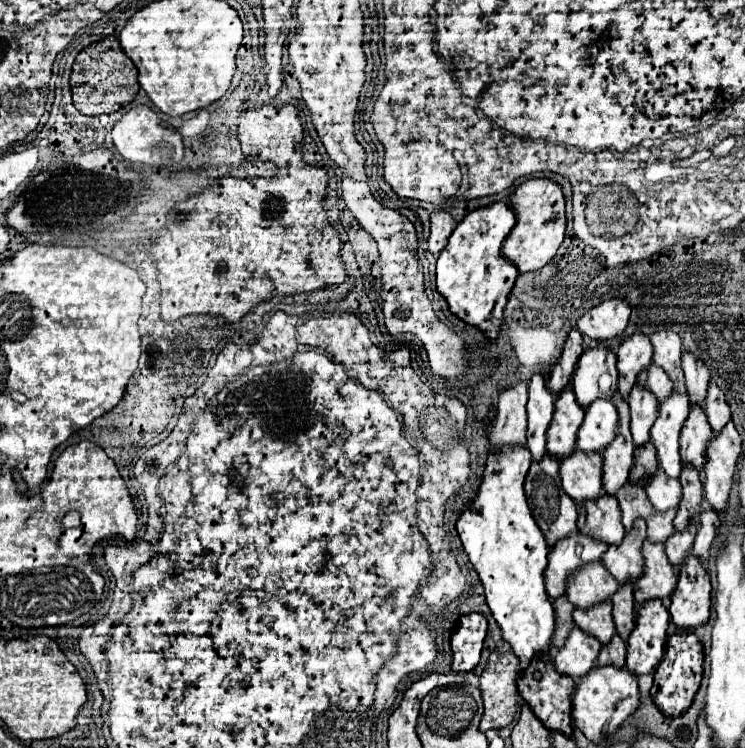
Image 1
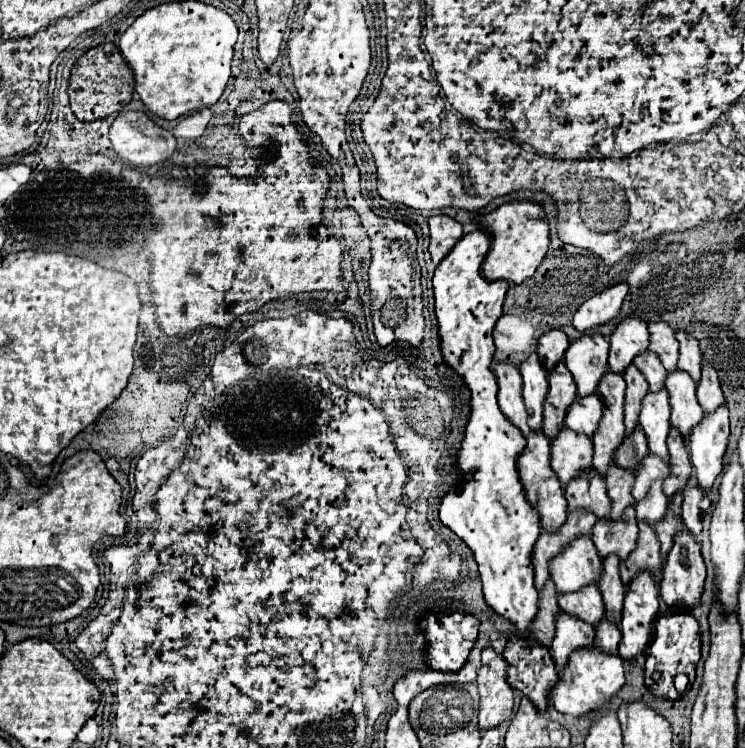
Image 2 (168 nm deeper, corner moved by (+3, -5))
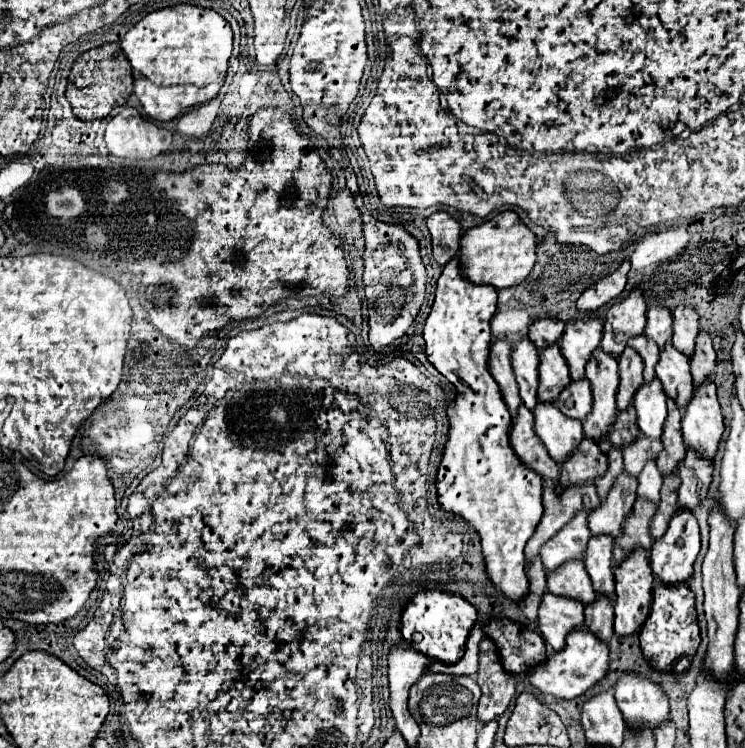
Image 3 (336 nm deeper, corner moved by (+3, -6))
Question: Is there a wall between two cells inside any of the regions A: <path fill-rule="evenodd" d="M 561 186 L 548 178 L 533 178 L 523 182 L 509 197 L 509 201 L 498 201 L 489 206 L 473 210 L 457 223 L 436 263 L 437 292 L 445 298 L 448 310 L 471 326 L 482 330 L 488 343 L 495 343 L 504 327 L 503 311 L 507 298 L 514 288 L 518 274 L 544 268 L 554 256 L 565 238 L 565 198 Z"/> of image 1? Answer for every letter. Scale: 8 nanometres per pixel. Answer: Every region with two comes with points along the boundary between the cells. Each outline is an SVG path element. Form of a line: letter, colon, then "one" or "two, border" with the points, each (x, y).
A: two, border (508, 203), (515, 221), (500, 245), (500, 251), (520, 273)

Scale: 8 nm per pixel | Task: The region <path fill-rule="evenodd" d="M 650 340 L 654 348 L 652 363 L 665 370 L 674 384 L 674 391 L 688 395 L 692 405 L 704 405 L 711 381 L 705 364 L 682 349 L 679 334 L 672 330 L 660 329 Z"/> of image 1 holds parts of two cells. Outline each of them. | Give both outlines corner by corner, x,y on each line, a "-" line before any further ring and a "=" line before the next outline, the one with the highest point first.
660,329
651,337
651,344
654,348
652,363
665,370
669,379
674,384
674,391
687,395
685,377
682,370
682,340
679,334
672,330
=
682,352
682,370
687,387
687,395
692,405
702,406
707,398
710,372
700,359
690,352

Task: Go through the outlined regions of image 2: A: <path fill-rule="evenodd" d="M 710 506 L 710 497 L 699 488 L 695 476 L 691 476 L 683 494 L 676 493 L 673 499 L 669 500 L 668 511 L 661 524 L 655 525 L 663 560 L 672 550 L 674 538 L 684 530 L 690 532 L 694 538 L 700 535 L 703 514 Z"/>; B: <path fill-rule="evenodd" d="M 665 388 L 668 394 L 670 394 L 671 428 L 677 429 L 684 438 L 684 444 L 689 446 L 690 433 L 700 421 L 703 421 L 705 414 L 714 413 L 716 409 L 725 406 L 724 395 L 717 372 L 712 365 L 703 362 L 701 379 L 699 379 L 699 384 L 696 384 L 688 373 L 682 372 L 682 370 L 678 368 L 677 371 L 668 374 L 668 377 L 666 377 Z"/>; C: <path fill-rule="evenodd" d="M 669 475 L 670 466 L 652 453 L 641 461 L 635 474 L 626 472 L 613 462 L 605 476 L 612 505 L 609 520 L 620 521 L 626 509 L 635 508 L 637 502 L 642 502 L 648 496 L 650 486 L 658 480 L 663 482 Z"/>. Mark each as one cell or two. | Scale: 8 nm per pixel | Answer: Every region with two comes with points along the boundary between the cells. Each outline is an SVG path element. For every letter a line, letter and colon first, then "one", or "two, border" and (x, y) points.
A: two, border (683, 494), (680, 514), (681, 520), (687, 529)
B: two, border (697, 384), (695, 391), (697, 402), (705, 413)
C: two, border (635, 474), (631, 492), (637, 501)

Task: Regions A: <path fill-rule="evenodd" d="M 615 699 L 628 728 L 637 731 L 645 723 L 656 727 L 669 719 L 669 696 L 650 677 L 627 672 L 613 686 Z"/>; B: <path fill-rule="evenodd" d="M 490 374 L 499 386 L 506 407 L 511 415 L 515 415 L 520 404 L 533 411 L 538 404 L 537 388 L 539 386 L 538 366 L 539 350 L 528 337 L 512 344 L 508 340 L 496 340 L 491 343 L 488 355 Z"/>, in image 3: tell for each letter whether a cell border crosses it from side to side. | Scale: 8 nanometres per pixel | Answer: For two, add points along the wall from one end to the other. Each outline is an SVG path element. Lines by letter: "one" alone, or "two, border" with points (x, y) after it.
A: one
B: two, border (513, 344), (510, 352), (510, 362), (518, 387), (519, 398), (522, 402)

